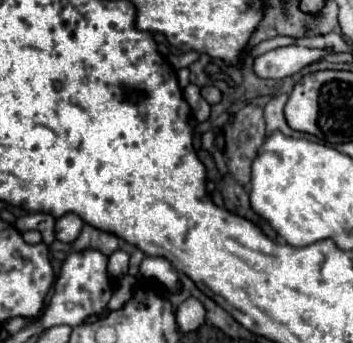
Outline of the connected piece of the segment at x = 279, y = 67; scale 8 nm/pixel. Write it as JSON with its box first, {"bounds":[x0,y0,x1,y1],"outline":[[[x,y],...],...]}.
{"bounds":[255,46,325,78],"outline":[[[287,46],[277,48],[267,54],[255,58],[255,72],[261,78],[285,78],[299,72],[303,66],[311,64],[325,56],[325,50],[317,48],[301,48],[301,46]]]}

